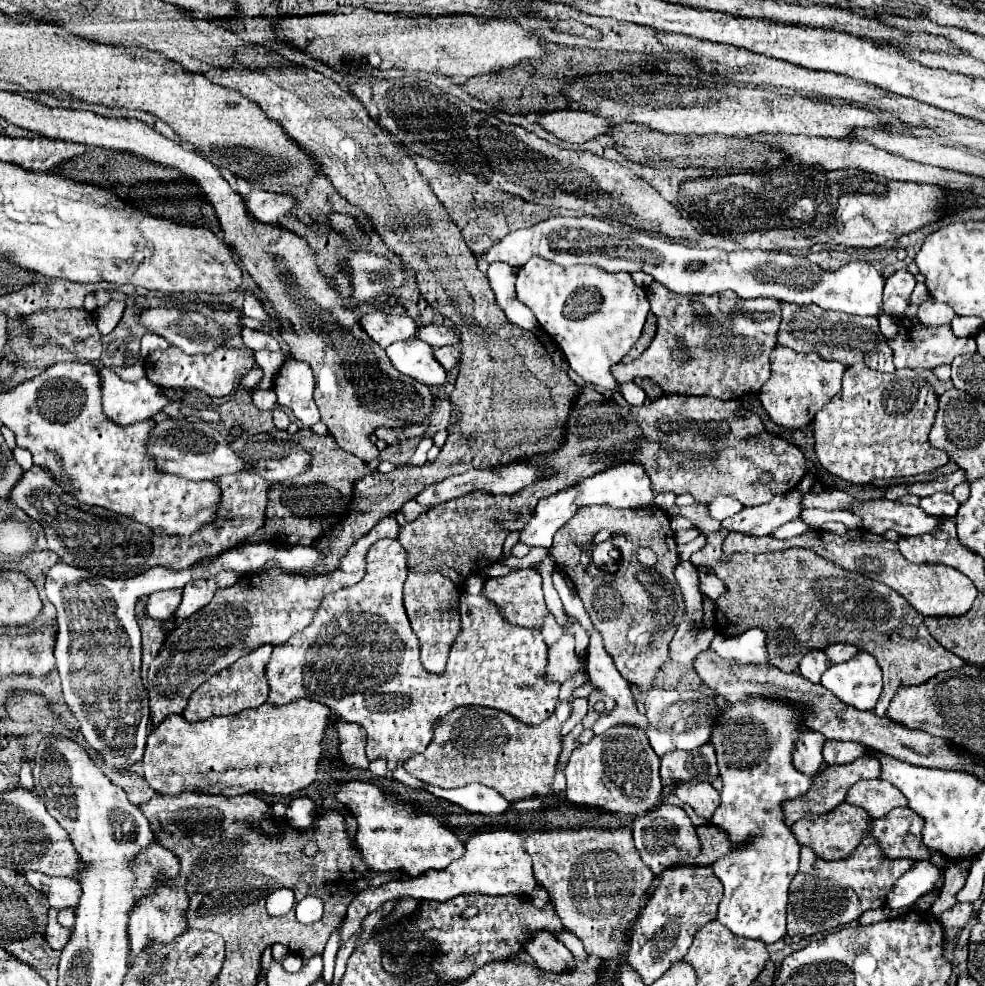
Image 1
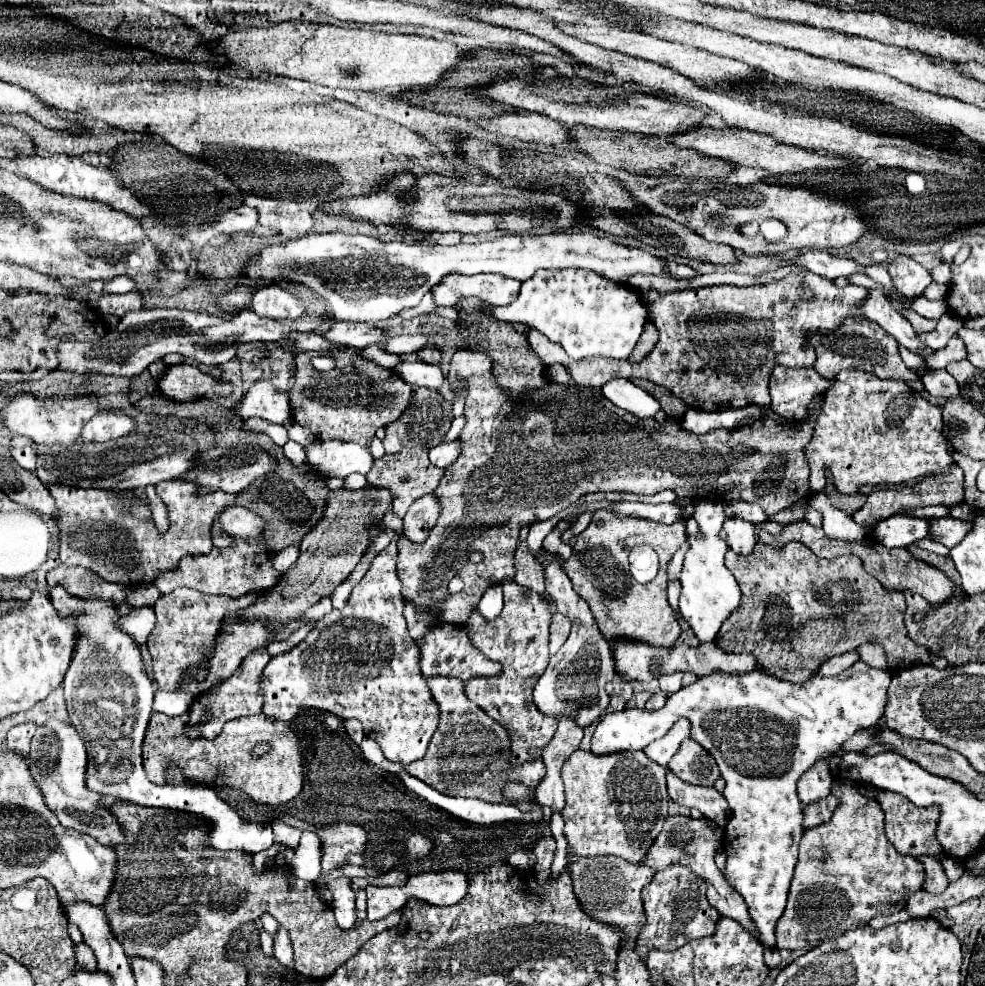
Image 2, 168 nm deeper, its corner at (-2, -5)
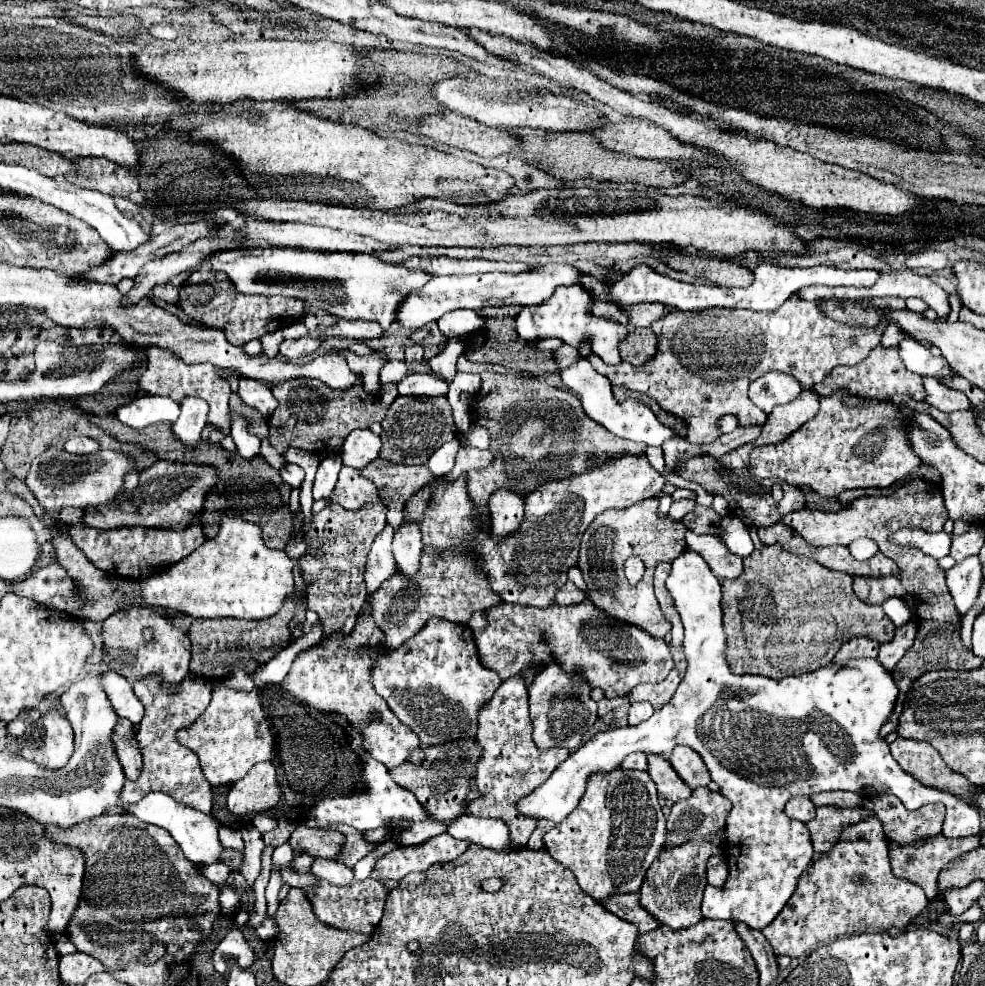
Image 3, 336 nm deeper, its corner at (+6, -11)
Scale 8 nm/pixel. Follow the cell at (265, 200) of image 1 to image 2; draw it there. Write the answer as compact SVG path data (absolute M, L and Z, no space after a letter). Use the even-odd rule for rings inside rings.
M240 205L236 209L226 211L220 217L220 223L214 223L212 227L218 233L230 233L230 231L250 231L258 225L258 209L252 209L248 205Z

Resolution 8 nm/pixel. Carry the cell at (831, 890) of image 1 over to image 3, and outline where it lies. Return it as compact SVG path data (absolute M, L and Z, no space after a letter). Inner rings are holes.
M872 817L854 827L846 827L840 843L826 855L814 855L804 871L798 891L778 917L762 931L774 949L774 955L802 957L840 937L860 935L866 931L886 931L890 927L906 929L928 905L924 891L906 879L894 879L886 851L886 839L880 819ZM854 875L866 875L870 883L854 883Z

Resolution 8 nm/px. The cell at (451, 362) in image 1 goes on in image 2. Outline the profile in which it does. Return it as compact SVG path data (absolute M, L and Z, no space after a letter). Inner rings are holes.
M428 345L426 349L418 351L418 357L420 357L422 361L426 361L426 363L436 363L436 365L440 365L440 363L442 363L442 349Z

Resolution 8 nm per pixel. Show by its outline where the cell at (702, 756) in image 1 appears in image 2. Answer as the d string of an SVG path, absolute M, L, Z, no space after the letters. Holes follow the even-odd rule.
M686 739L682 743L682 749L672 757L668 769L690 785L712 787L720 777L714 757L694 739Z

